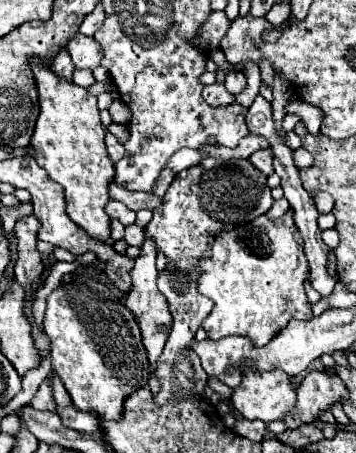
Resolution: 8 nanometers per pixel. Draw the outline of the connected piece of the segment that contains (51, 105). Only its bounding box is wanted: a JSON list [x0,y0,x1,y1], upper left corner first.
[30,60,114,242]

